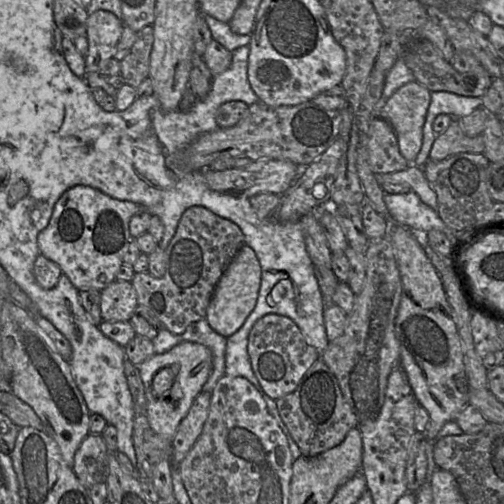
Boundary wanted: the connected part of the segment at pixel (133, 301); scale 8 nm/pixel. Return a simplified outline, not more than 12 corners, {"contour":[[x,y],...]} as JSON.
{"contour":[[130,282],[100,295],[103,321],[129,322],[138,307]]}

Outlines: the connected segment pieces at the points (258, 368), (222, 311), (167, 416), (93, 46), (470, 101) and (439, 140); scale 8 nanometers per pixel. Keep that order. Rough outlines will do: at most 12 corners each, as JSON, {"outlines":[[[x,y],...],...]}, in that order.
{"outlines":[[[256,321],[247,351],[262,391],[295,391],[321,354],[295,322]],[[245,245],[221,276],[205,320],[229,338],[254,310],[261,266]],[[181,342],[138,367],[149,425],[171,442],[212,354]],[[98,10],[86,21],[85,75],[115,57],[125,26]],[[431,92],[426,121],[460,118],[481,107],[481,97]],[[457,119],[436,135],[429,160],[480,154],[483,136],[466,135]]]}

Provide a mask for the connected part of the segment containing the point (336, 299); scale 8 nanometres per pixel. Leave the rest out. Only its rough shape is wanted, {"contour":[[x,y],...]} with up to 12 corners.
{"contour":[[315,267],[326,306],[335,304],[350,314],[355,294],[339,282],[330,267]]}

